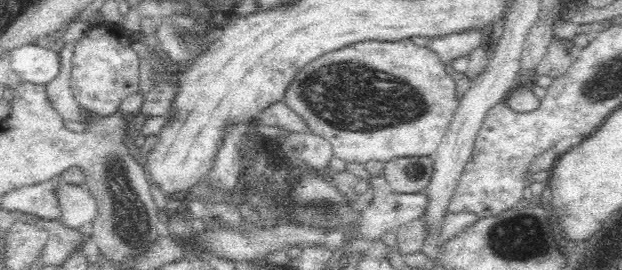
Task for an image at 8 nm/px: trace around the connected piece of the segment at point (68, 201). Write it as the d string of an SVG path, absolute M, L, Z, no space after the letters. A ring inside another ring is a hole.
M59 183L55 185L53 193L59 201L59 209L63 211L61 223L67 229L71 227L75 231L83 231L93 223L97 215L97 205L87 189L81 189L69 183Z

